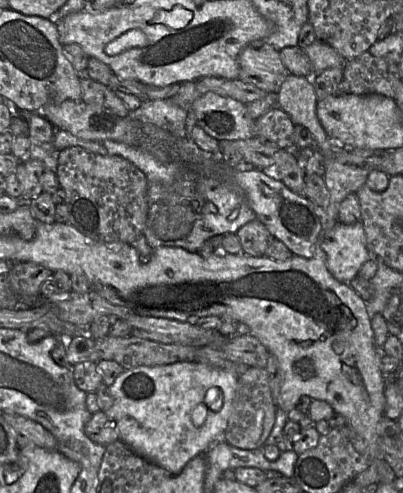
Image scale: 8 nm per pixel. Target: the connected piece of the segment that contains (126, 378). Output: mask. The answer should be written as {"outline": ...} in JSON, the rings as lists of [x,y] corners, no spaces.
{"outline":[[[194,361],[134,367],[121,373],[109,386],[113,406],[104,412],[115,423],[120,441],[177,475],[192,459],[222,440],[238,378],[234,372]]]}

